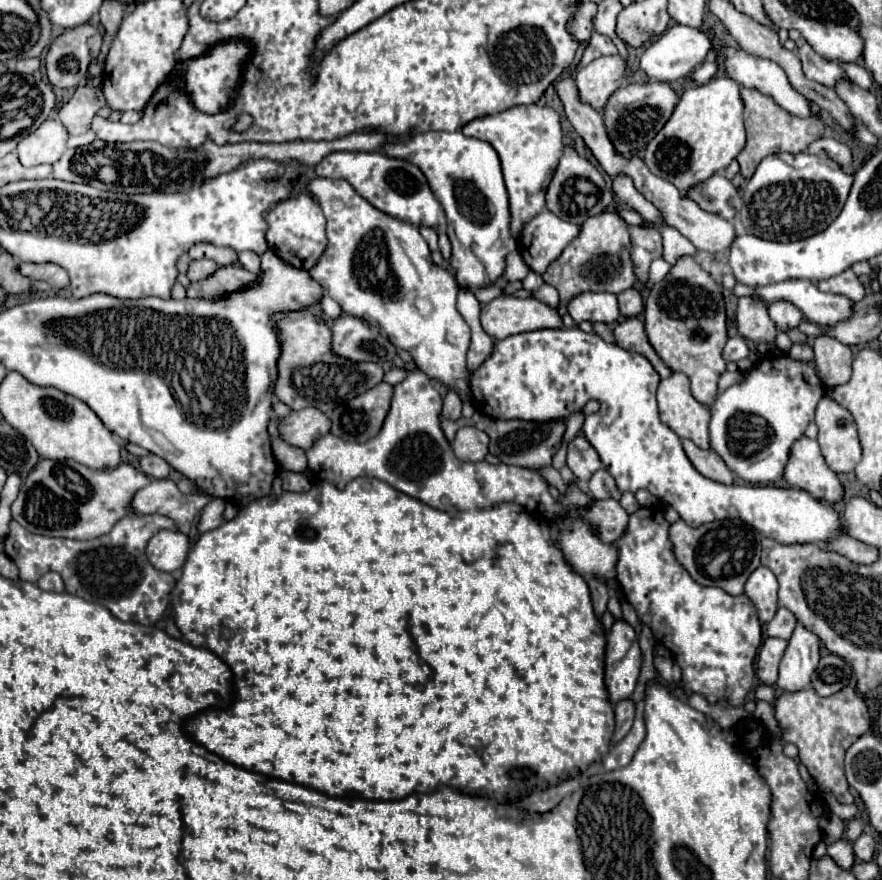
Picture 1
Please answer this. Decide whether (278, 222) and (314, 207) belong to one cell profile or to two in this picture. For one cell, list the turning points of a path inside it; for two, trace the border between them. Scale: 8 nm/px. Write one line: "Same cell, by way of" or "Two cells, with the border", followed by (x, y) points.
Same cell, by way of (301, 221)

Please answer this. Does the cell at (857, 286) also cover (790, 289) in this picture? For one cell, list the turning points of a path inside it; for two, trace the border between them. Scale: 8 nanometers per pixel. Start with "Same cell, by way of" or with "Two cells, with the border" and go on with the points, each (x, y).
Two cells, with the border (815, 282), (815, 285), (822, 292), (848, 296), (848, 298), (851, 298), (855, 302)

